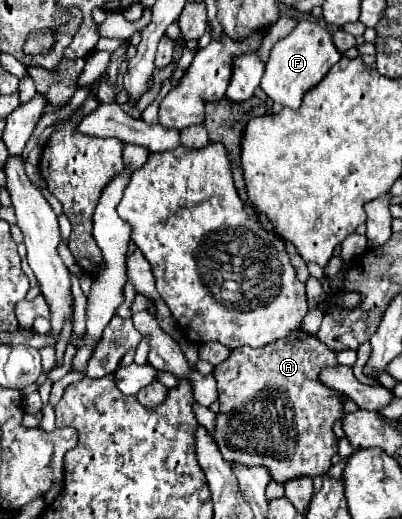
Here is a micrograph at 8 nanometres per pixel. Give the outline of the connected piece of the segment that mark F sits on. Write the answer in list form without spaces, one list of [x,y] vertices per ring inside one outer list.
[[[302,21],[290,35],[280,39],[272,47],[260,87],[272,101],[276,101],[284,107],[290,107],[290,109],[298,109],[304,93],[310,91],[312,87],[316,87],[326,77],[326,73],[332,69],[332,65],[336,65],[340,61],[340,57],[342,55],[336,51],[336,47],[332,43],[332,35],[320,23]]]

